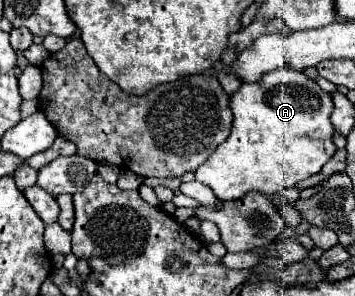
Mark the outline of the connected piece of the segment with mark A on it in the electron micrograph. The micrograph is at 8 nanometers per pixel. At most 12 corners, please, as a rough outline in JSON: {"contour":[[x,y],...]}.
{"contour":[[280,67],[230,97],[194,171],[222,201],[276,195],[336,151],[332,93]]}

